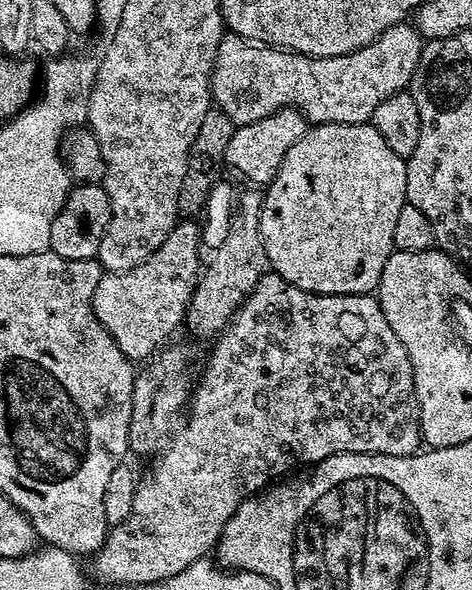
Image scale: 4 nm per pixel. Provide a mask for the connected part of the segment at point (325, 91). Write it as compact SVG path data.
M413 24L388 28L376 40L372 40L372 44L351 54L331 58L313 58L293 54L290 50L279 50L277 46L251 44L239 34L227 33L220 40L220 48L216 52L214 71L210 77L210 96L213 105L222 110L224 116L231 118L235 127L264 120L284 106L293 106L310 124L369 123L379 104L384 104L388 96L401 94L409 87L416 64L420 64L423 45L423 36Z

